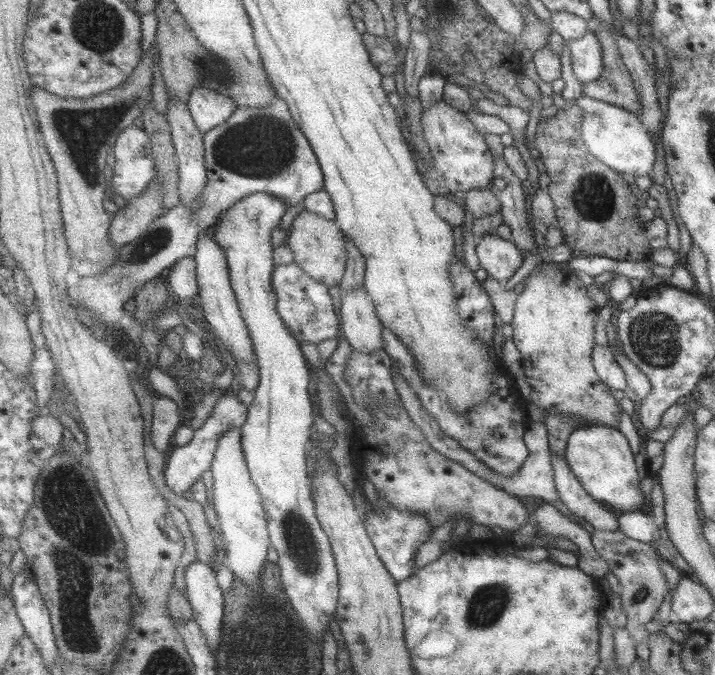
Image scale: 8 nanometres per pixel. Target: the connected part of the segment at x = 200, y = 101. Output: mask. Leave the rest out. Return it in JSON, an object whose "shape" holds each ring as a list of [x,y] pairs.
{"shape":[[[205,87],[194,88],[188,105],[197,128],[203,134],[225,124],[238,110],[228,94]]]}

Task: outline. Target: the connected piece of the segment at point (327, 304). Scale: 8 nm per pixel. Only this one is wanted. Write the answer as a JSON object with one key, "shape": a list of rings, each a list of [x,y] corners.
{"shape":[[[297,263],[276,266],[273,281],[275,294],[278,296],[279,314],[299,342],[316,345],[339,336],[339,318],[335,314],[328,284],[319,282]]]}

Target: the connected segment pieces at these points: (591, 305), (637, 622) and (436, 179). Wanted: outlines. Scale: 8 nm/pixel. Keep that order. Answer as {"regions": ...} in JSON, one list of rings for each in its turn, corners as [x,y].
{"regions":[[[[541,262],[522,281],[521,292],[516,295],[514,313],[510,322],[512,342],[519,351],[526,383],[530,386],[533,403],[540,411],[547,414],[567,414],[582,418],[586,424],[607,426],[618,430],[619,405],[606,391],[592,365],[591,349],[594,345],[592,326],[599,307],[585,294],[585,286],[575,276],[573,270],[565,266],[547,265]]],[[[590,530],[590,538],[595,552],[605,560],[608,569],[618,580],[618,596],[621,598],[622,610],[627,615],[624,627],[630,632],[634,646],[646,641],[648,633],[643,630],[643,624],[652,620],[653,613],[661,605],[668,588],[659,565],[663,558],[653,544],[632,540],[618,531]]],[[[442,100],[423,108],[421,111],[421,134],[430,150],[431,158],[423,158],[426,165],[424,180],[432,193],[449,194],[456,190],[468,190],[491,185],[494,158],[483,141],[483,136],[475,131],[465,113],[457,111]]]]}

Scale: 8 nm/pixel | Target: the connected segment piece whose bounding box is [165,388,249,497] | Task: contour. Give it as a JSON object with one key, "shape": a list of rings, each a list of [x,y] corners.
{"shape":[[[236,389],[227,391],[225,396],[217,401],[213,412],[208,416],[207,422],[204,422],[203,426],[195,431],[192,440],[186,445],[175,446],[165,470],[167,487],[171,488],[175,494],[183,497],[183,494],[186,495],[197,480],[202,480],[203,474],[211,471],[219,441],[225,436],[226,432],[242,428],[248,419],[248,410],[249,406],[245,406],[241,402]]]}

